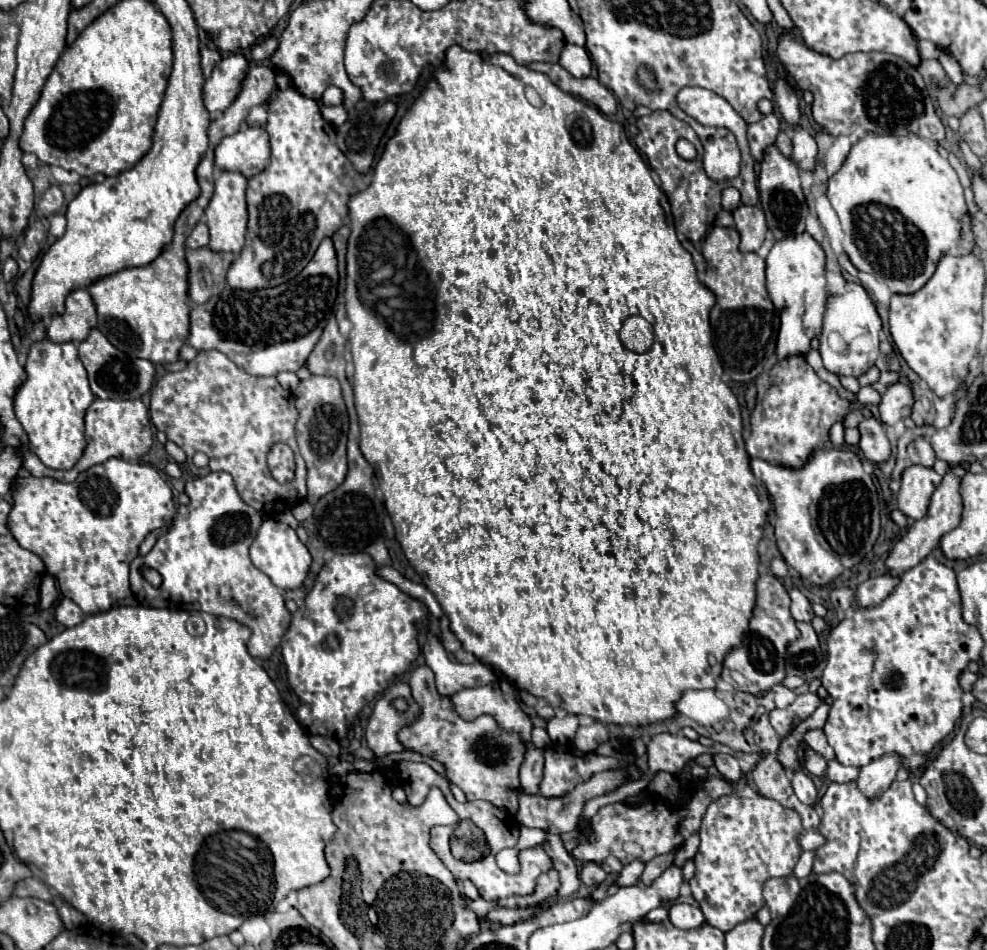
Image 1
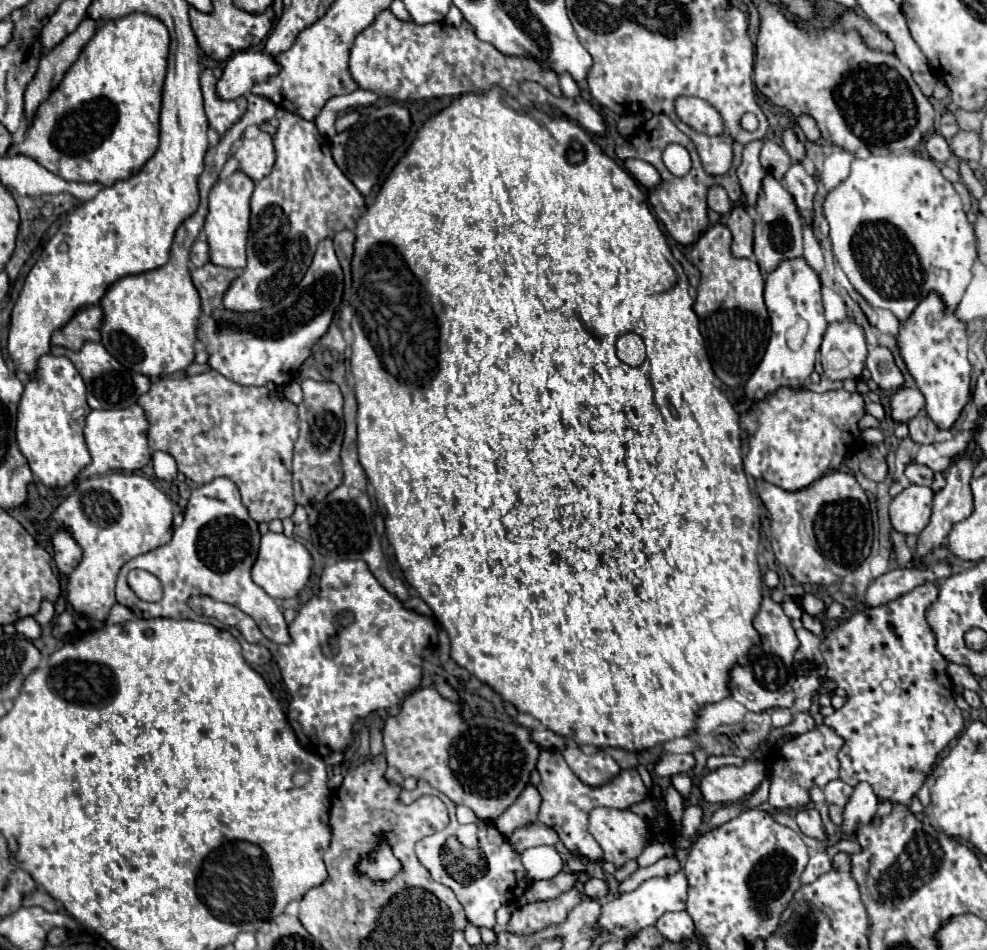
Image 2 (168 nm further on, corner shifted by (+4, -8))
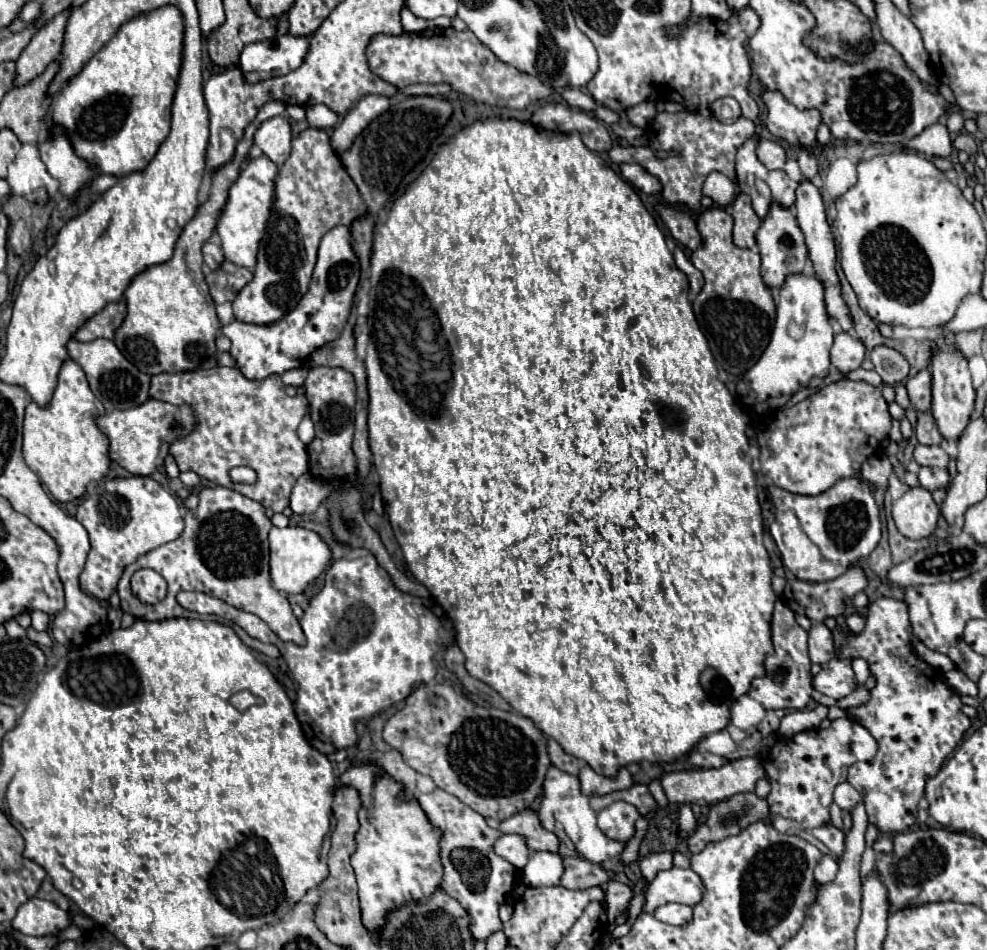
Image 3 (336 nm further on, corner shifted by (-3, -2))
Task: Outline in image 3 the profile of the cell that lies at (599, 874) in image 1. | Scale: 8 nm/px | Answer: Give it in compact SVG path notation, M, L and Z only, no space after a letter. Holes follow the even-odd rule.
M610 880L606 884L606 906L608 906L610 922L614 922L614 918L618 918L620 914L624 914L628 910L632 896L634 896L632 888L626 884L620 884L618 880Z

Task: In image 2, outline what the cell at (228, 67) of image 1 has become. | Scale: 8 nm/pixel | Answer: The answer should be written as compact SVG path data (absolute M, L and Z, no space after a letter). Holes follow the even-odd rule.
M237 52L229 58L223 76L217 82L217 96L221 100L235 100L251 92L253 84L277 74L275 58L265 52Z

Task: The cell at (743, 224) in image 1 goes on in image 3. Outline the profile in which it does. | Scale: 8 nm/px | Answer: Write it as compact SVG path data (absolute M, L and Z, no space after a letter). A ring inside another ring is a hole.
M738 194L732 204L734 216L734 244L740 248L754 248L756 246L756 230L760 228L760 218L752 208L752 200L748 194Z

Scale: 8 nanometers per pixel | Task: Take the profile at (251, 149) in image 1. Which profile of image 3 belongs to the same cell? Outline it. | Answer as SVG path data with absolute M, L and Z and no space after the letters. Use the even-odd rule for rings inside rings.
M274 116L258 128L254 136L254 144L268 156L272 162L282 166L288 160L292 150L292 124L284 116Z

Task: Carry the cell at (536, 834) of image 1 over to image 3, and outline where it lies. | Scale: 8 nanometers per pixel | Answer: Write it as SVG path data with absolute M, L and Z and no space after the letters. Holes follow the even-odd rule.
M532 852L528 864L522 868L522 882L526 886L556 886L564 872L560 854Z

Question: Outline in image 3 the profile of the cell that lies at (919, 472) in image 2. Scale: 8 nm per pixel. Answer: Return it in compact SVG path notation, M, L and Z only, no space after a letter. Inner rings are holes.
M920 468L918 478L920 478L920 486L930 492L934 492L938 488L946 488L950 482L946 468Z

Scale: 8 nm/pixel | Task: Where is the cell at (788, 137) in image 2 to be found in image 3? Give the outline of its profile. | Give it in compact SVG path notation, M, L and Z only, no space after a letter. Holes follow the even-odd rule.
M800 150L800 154L798 154L798 164L800 164L800 170L802 170L802 174L804 174L804 178L808 178L808 180L814 180L814 176L818 174L818 162L816 162L816 158L814 158L814 154L810 154L808 150Z

